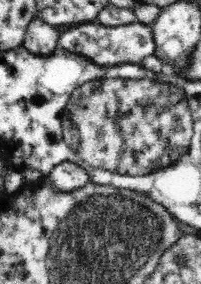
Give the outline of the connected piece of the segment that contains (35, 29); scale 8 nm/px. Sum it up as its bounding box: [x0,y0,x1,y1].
[22,18,61,56]

